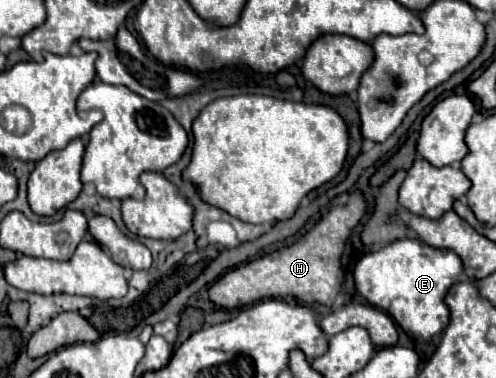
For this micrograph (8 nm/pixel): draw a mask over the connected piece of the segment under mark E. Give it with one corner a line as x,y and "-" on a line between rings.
401,238
377,252
365,254
355,270
357,292
373,306
385,310
411,338
427,342
449,322
445,294
463,272
461,258
451,250
427,246
419,238

